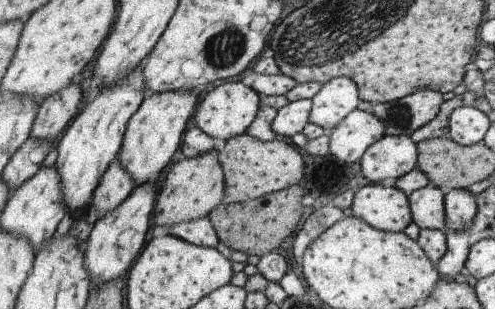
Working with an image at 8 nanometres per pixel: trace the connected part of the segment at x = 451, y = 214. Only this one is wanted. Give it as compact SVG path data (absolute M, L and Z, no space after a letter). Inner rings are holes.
M454 189L444 194L446 229L463 231L472 226L477 213L477 198L467 189Z

